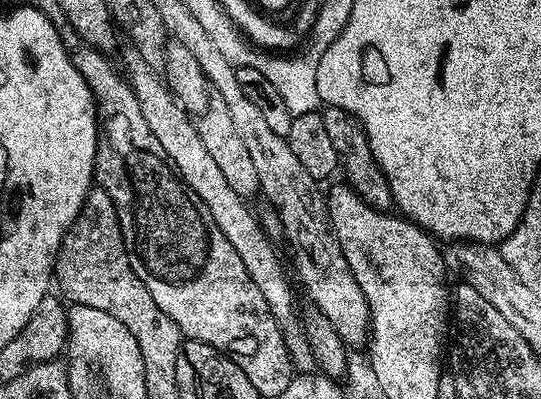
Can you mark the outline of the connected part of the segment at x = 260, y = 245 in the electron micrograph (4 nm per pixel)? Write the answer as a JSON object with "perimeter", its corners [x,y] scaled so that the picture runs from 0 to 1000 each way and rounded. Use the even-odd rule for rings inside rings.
{"perimeter":[[[242,113],[233,115],[233,128],[224,138],[224,158],[222,165],[257,253],[264,303],[272,303],[272,323],[279,323],[294,363],[301,363],[309,393],[316,393],[316,404],[327,416],[327,436],[333,439],[336,454],[353,474],[360,474],[360,484],[368,484],[397,564],[405,564],[412,594],[427,604],[434,634],[442,634],[442,654],[449,654],[449,664],[457,672],[464,704],[471,704],[479,734],[486,734],[486,747],[501,774],[501,794],[508,794],[508,815],[516,815],[516,835],[527,857],[543,932],[577,932],[586,920],[586,907],[575,885],[575,865],[567,865],[558,802],[542,782],[542,739],[534,732],[534,709],[527,694],[519,649],[512,642],[503,604],[497,602],[499,581],[490,574],[481,546],[473,549],[468,541],[466,524],[453,511],[458,506],[434,484],[427,464],[420,464],[420,444],[412,444],[405,414],[397,414],[390,383],[383,383],[381,368],[375,366],[375,343],[368,343],[359,291],[338,273],[338,263],[323,246],[311,211],[292,188],[287,170],[272,163],[272,153],[264,153],[257,123]]]}

